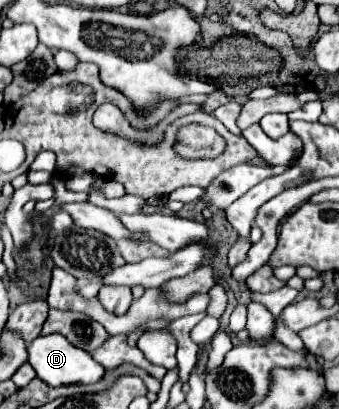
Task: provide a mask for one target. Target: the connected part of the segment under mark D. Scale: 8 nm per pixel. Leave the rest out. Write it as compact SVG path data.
M52 333L52 335L46 335L46 337L36 337L36 341L32 341L28 345L28 361L30 365L34 367L36 375L52 385L52 387L62 387L62 385L92 385L92 383L98 383L106 369L94 361L94 357L80 349L80 347L74 347L64 335L60 333Z

